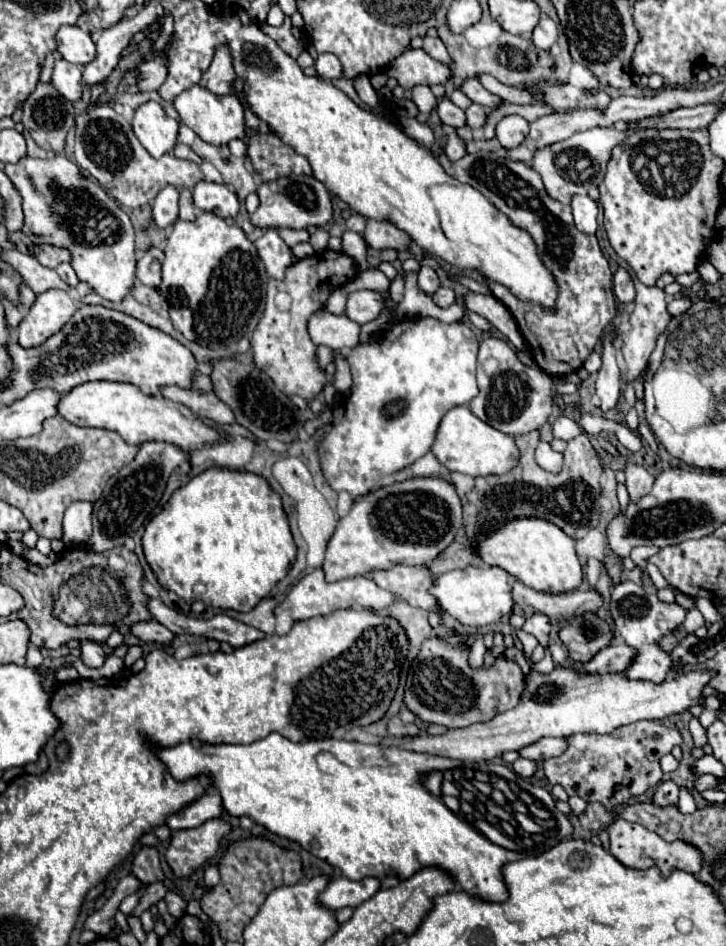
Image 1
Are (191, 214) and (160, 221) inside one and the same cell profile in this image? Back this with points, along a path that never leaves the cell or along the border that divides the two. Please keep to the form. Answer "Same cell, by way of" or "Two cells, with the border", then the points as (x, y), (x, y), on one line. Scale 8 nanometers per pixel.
Two cells, with the border (178, 187), (180, 192), (180, 198), (178, 203), (178, 219)

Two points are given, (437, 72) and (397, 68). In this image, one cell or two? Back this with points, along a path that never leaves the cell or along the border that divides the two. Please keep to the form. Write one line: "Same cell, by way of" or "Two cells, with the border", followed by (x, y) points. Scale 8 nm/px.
Same cell, by way of (427, 61)

